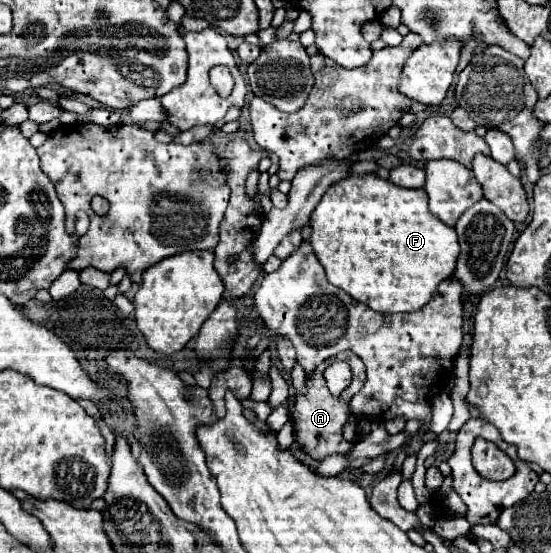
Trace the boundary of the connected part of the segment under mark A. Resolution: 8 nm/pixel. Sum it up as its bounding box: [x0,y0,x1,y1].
[290,351,366,459]

